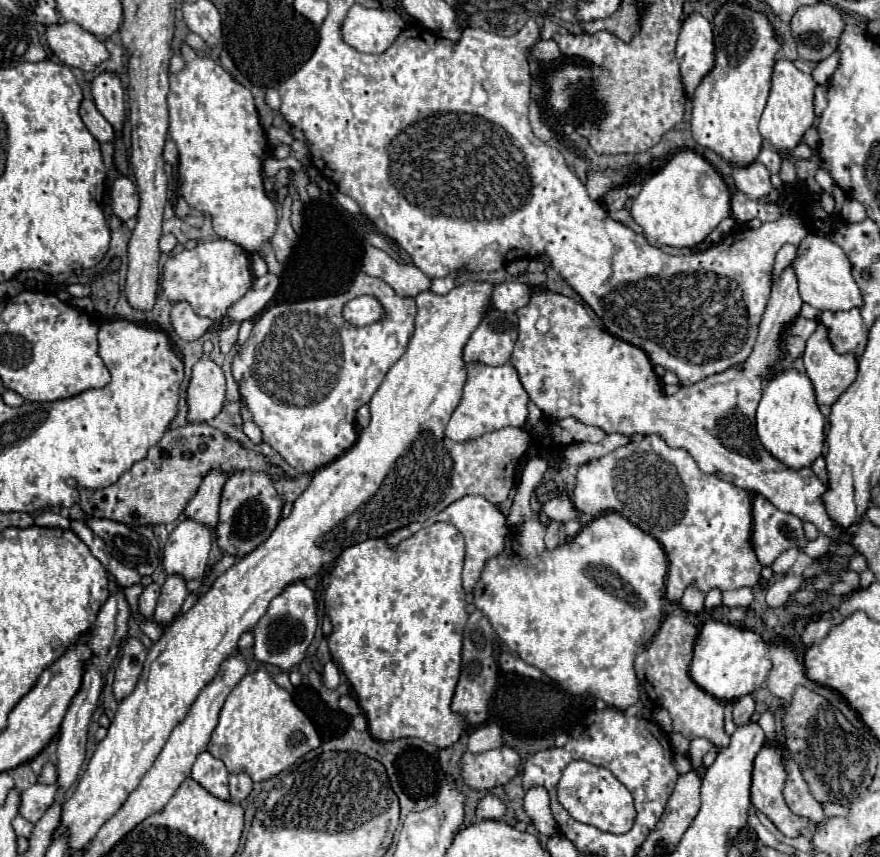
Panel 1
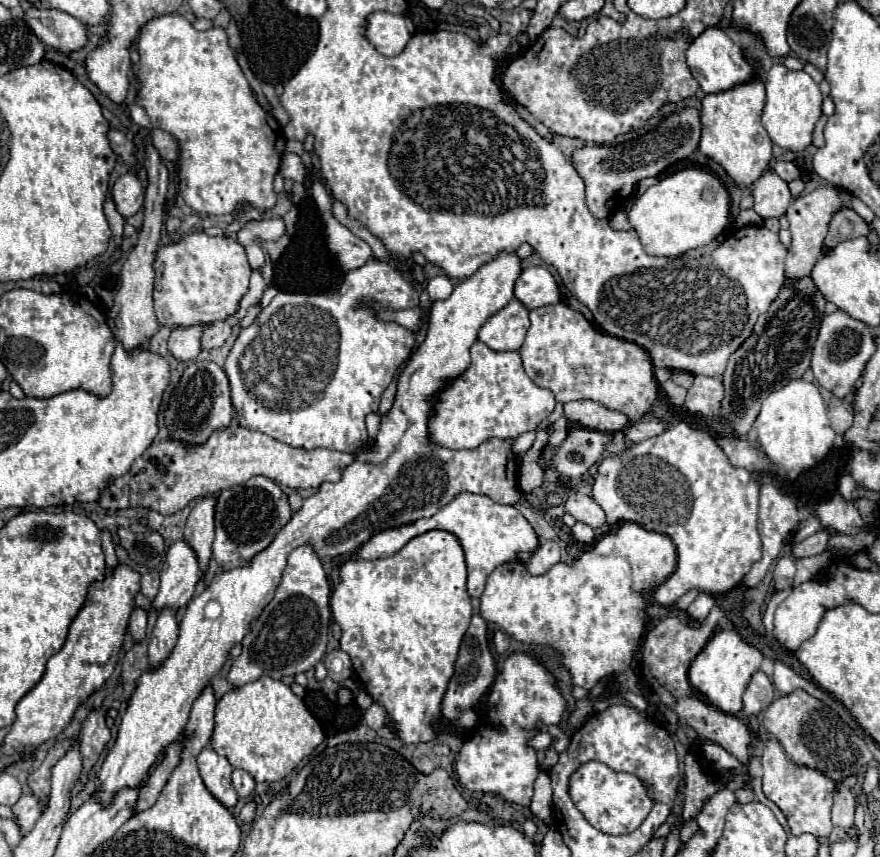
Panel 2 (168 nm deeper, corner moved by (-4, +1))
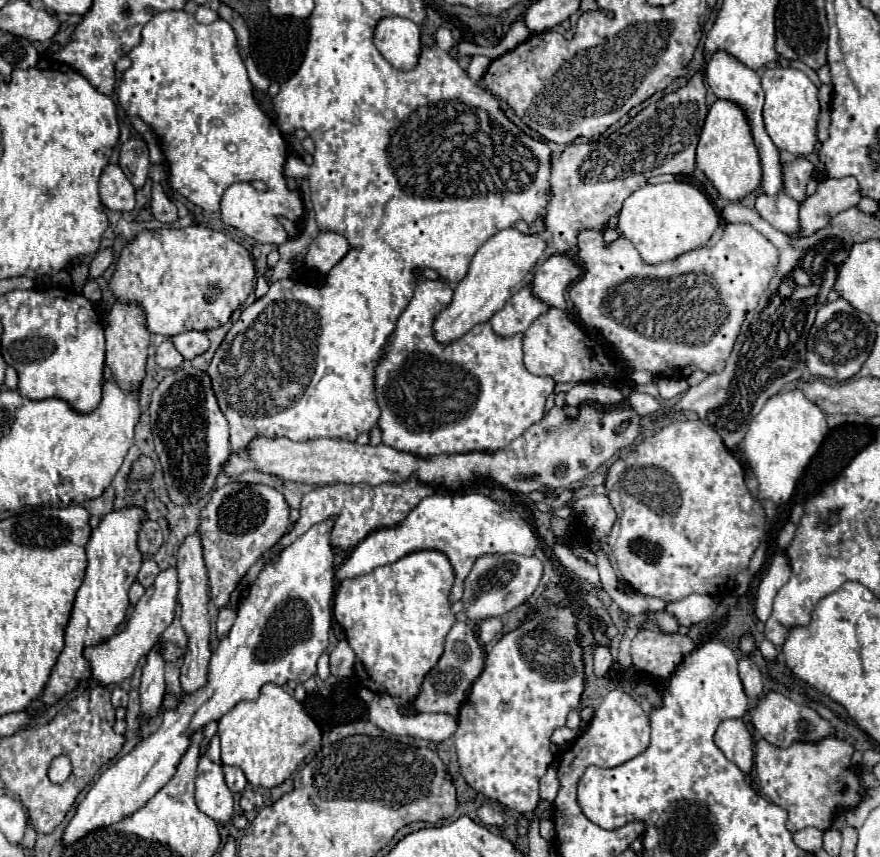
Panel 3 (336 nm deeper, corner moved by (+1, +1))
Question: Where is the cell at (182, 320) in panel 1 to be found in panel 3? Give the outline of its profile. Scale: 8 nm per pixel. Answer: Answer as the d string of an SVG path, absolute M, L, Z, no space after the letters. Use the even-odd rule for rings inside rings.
M167 338L163 344L157 346L155 362L157 362L159 368L171 368L171 370L175 370L175 368L179 368L183 364L183 356L175 350L171 338Z

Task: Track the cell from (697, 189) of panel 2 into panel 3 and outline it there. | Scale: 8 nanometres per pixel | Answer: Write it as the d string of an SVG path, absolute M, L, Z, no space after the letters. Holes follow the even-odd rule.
M667 182L647 184L625 198L617 230L637 248L645 264L661 264L705 246L717 226L719 214L699 188L687 182Z

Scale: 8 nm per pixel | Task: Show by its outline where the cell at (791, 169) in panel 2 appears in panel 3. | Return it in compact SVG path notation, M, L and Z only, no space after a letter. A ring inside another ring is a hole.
M797 158L791 164L785 164L785 192L793 200L797 200L799 204L807 198L805 186L811 180L813 170L815 170L815 166L809 160L803 160L803 158Z

